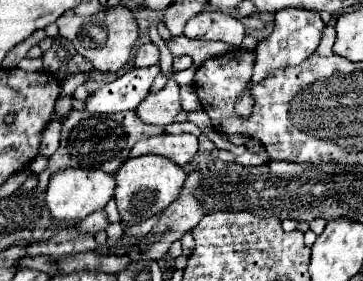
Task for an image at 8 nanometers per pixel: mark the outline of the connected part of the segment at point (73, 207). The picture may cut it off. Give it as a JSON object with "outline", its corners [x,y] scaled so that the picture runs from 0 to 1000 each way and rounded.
{"outline":[[[171,601],[154,609],[138,630],[132,680],[127,680],[127,722],[149,779],[231,779],[237,765],[275,751],[298,730],[298,715],[314,701],[320,637],[314,623],[281,616],[281,601]]]}

